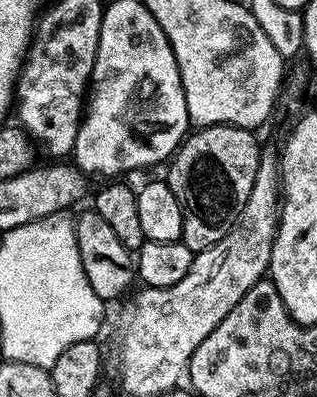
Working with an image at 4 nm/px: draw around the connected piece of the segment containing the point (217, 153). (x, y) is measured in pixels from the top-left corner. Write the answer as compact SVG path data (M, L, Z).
M228 123L194 130L177 148L168 164L170 167L167 182L171 193L175 193L183 209L183 233L180 242L185 243L187 249L194 253L205 251L218 243L236 225L237 219L241 216L243 205L251 193L251 185L255 185L255 173L261 160L262 148L257 147L257 139L253 135L256 134L250 128L230 127Z

